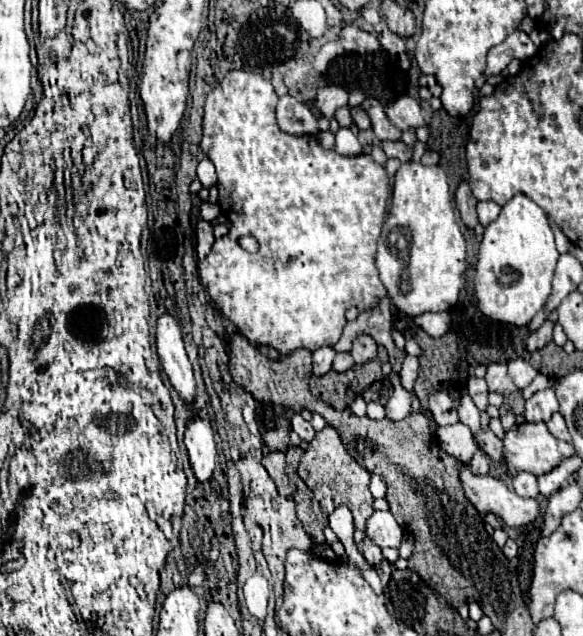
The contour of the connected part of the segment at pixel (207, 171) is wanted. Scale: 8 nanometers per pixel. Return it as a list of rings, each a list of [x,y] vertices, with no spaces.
[[[207,157],[199,163],[199,167],[197,167],[197,177],[199,177],[199,181],[203,183],[203,187],[211,187],[211,185],[217,183],[215,167],[213,167],[213,163],[211,163]]]

